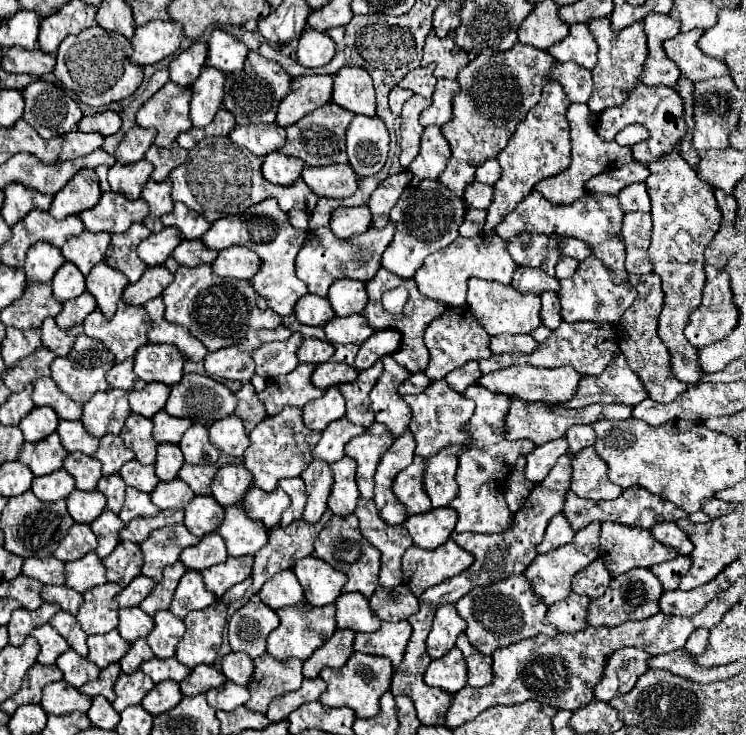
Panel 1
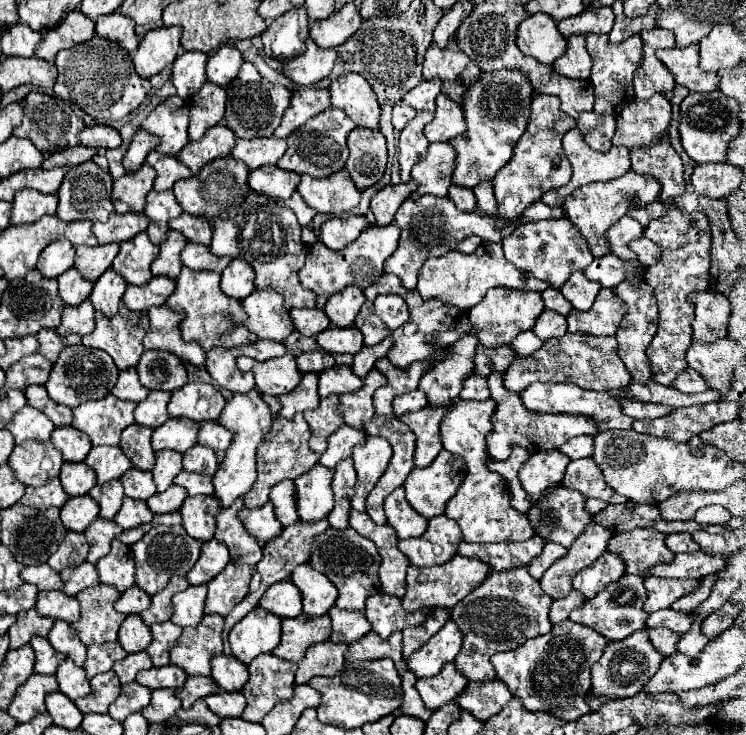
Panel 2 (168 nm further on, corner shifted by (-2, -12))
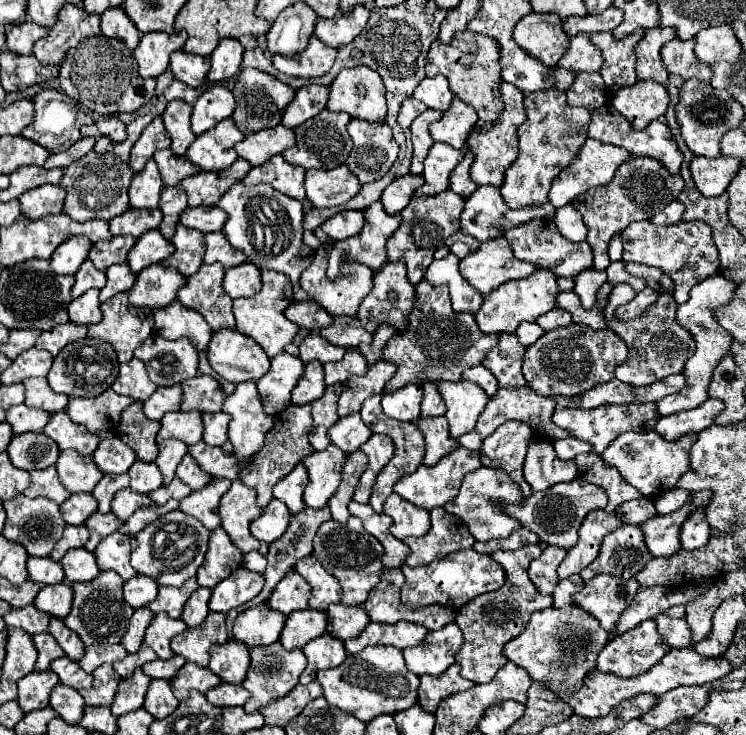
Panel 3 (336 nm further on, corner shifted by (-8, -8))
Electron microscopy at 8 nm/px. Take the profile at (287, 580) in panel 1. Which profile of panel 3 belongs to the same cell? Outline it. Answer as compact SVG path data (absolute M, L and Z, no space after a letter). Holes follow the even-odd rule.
M290 570L274 588L268 604L272 610L290 614L294 610L308 608L308 596L310 596L308 582L296 570Z

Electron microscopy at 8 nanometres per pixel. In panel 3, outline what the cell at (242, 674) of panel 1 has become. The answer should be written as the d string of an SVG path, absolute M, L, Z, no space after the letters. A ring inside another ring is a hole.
M228 640L210 648L208 668L228 684L242 684L250 666L248 646L238 640Z

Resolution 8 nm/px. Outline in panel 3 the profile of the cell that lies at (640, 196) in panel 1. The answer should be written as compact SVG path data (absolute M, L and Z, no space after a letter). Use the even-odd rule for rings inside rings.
M674 200L672 204L668 204L662 212L658 212L652 222L660 224L660 226L670 226L670 224L678 224L682 220L684 214L684 204L680 200Z

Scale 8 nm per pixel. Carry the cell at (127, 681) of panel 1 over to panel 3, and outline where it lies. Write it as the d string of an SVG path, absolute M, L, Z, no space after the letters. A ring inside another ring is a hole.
M136 668L130 678L120 680L118 694L114 696L114 702L112 702L112 712L116 716L122 716L122 714L126 714L130 710L142 708L148 684L150 684L150 678L144 676L142 668Z

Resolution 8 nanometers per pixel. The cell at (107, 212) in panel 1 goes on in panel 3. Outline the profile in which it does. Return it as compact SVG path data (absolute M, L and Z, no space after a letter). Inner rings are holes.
M130 208L128 212L116 216L110 220L110 232L114 236L126 236L132 234L140 238L144 232L158 228L162 222L162 210L134 210Z

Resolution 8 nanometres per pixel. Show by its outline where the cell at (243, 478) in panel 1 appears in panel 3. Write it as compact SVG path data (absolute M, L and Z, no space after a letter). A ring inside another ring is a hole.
M254 382L236 384L234 394L222 404L222 412L232 416L228 438L240 466L246 466L248 460L264 446L264 436L274 424L274 418L262 410L264 408L260 404L260 396L256 396Z

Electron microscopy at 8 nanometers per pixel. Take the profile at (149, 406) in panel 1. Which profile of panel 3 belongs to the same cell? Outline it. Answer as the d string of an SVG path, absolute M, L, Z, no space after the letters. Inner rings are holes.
M170 386L170 388L156 388L156 392L144 402L144 414L150 420L162 420L164 414L180 410L182 400L182 388Z

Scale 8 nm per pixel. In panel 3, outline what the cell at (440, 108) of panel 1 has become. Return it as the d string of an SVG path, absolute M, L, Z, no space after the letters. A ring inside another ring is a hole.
M454 98L450 110L444 112L444 116L430 126L430 134L434 142L444 142L444 144L450 144L452 148L462 150L474 124L476 124L474 108Z

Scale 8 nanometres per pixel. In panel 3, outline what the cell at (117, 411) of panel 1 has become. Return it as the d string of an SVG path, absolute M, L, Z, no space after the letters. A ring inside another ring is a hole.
M108 388L102 396L96 398L70 398L68 400L68 416L76 422L86 426L90 432L96 430L110 430L116 432L120 424L120 412L134 402L128 396L120 396Z

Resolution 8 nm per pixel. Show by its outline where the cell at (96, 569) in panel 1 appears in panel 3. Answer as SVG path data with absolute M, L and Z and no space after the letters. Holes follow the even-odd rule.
M74 548L64 554L60 560L68 582L88 582L100 574L96 558L86 548Z

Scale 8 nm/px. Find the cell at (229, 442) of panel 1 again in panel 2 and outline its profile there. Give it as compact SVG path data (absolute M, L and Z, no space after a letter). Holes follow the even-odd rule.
M202 424L198 432L198 442L210 446L212 450L226 452L234 440L234 432L226 430L222 424Z

